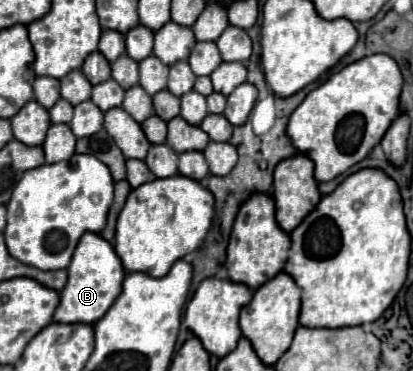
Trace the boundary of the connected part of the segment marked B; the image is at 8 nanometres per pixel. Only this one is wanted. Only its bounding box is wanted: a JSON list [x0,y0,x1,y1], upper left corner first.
[53,233,125,323]

